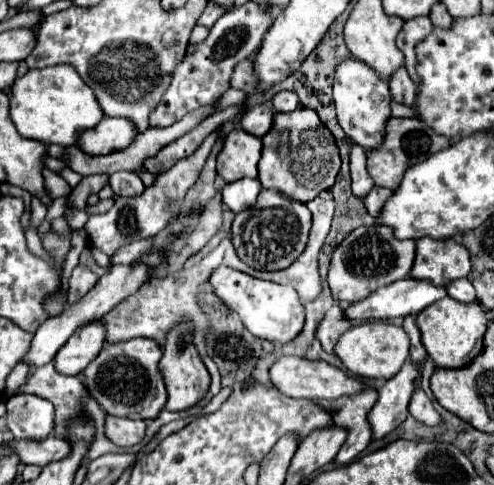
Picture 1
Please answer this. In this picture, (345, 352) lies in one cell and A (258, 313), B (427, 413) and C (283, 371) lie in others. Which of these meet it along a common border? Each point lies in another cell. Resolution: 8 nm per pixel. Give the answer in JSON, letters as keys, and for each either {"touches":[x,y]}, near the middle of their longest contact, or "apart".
{"A":"apart","B":"apart","C":{"touches":[353,375]}}

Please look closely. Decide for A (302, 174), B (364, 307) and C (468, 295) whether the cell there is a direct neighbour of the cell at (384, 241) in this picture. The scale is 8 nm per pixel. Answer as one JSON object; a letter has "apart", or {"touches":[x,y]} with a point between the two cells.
{"A":"apart","B":{"touches":[381,287]},"C":"apart"}

